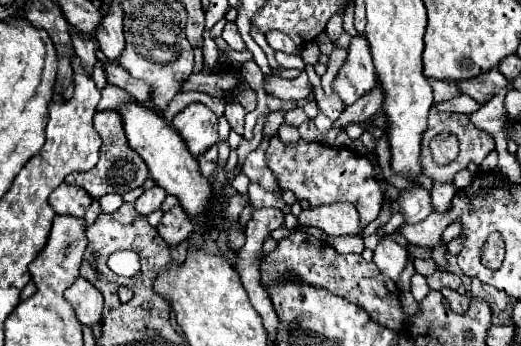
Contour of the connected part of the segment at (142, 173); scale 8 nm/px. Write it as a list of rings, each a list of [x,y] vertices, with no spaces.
[[[112,109],[96,113],[94,115],[94,129],[102,137],[98,165],[94,169],[86,171],[86,173],[70,173],[66,177],[66,183],[82,187],[92,199],[100,199],[100,197],[104,197],[108,193],[124,195],[124,193],[140,187],[148,179],[148,169],[146,169],[146,163],[142,161],[142,157],[136,151],[130,149],[130,145],[126,141],[126,135],[124,135],[120,113],[112,111]]]

